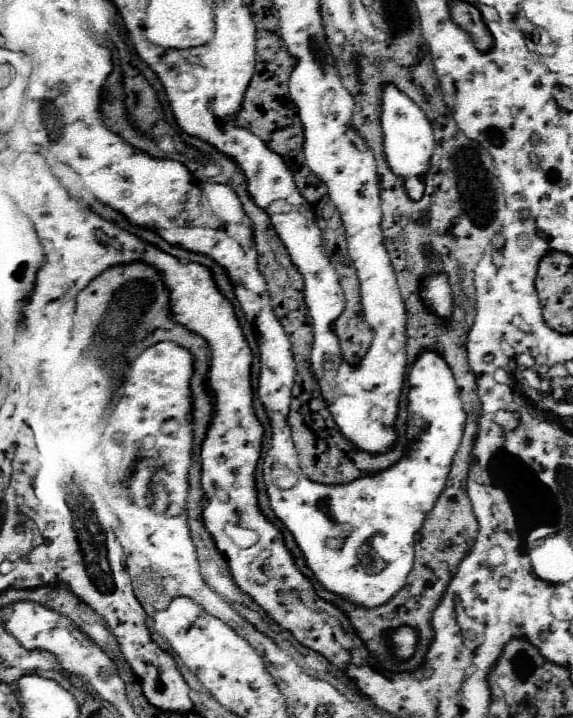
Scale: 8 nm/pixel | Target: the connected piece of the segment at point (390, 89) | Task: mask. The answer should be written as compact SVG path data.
M394 84L382 86L382 114L380 114L382 130L384 130L384 154L390 170L404 180L404 190L412 200L420 200L426 188L426 174L430 170L430 158L434 150L434 134L426 114L412 102L402 90Z

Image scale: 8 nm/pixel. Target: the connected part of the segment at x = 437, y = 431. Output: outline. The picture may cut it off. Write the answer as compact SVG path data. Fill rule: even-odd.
M422 350L408 370L408 384L410 392L406 420L406 456L396 464L370 476L360 476L348 484L318 484L306 476L300 476L296 486L290 490L282 490L272 482L268 484L270 506L278 520L282 520L282 524L292 532L314 576L326 590L336 592L346 600L366 608L388 602L388 598L392 598L404 586L414 562L414 536L418 534L428 512L446 488L452 458L460 446L466 424L466 412L460 402L456 380L442 354L438 354L436 350ZM362 548L370 548L374 556L384 560L384 568L372 568L372 558L362 558Z

